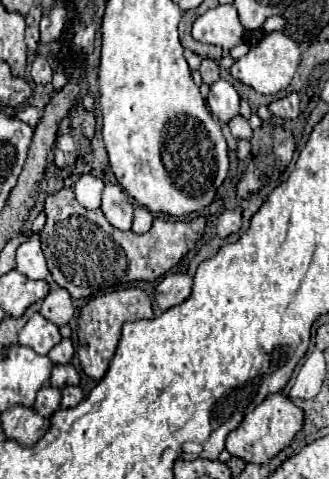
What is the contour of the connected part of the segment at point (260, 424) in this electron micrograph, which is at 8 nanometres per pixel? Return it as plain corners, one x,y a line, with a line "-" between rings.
282,393
268,395
260,405
246,413
240,427
236,427
226,437
226,451
234,457
244,459
246,463
268,463
274,455
278,455
284,447
290,445
294,435
302,429
302,411

